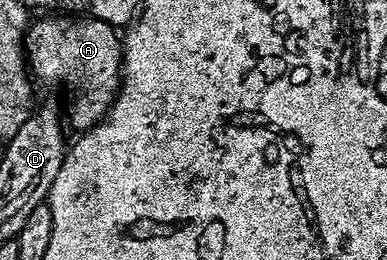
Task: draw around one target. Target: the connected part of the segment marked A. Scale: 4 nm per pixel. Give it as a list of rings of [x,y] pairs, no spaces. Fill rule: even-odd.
[[[40,16],[31,23],[26,35],[26,58],[37,79],[68,86],[72,107],[66,118],[76,132],[89,130],[104,121],[120,90],[124,68],[124,48],[117,27],[87,16]]]

